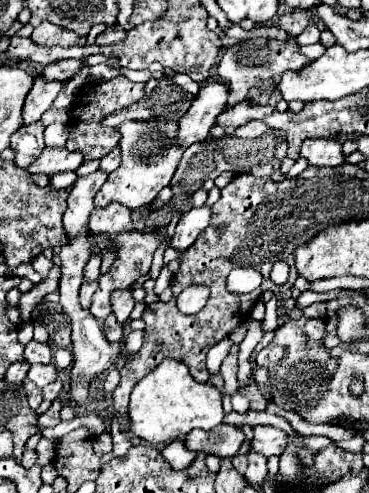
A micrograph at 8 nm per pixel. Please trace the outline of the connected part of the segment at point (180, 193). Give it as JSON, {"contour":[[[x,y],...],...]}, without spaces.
{"contour":[[[259,120],[247,122],[245,126],[237,128],[233,136],[223,136],[219,140],[207,138],[199,144],[189,146],[187,152],[183,152],[181,164],[171,180],[171,190],[173,190],[171,214],[185,214],[191,210],[191,194],[197,192],[195,188],[199,186],[199,182],[205,182],[209,178],[215,180],[225,170],[243,174],[243,172],[249,172],[249,168],[255,164],[281,162],[285,154],[287,154],[287,146],[283,144],[283,138],[277,136],[277,132],[271,132],[265,124],[259,124]]]}

